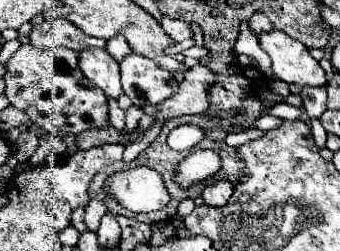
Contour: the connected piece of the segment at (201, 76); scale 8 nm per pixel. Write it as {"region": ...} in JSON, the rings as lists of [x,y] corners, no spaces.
{"region":[[[196,64],[184,74],[178,92],[172,100],[162,102],[158,106],[158,114],[154,120],[172,120],[186,114],[202,114],[208,108],[208,86],[214,82],[216,74],[212,74],[206,66]]]}

